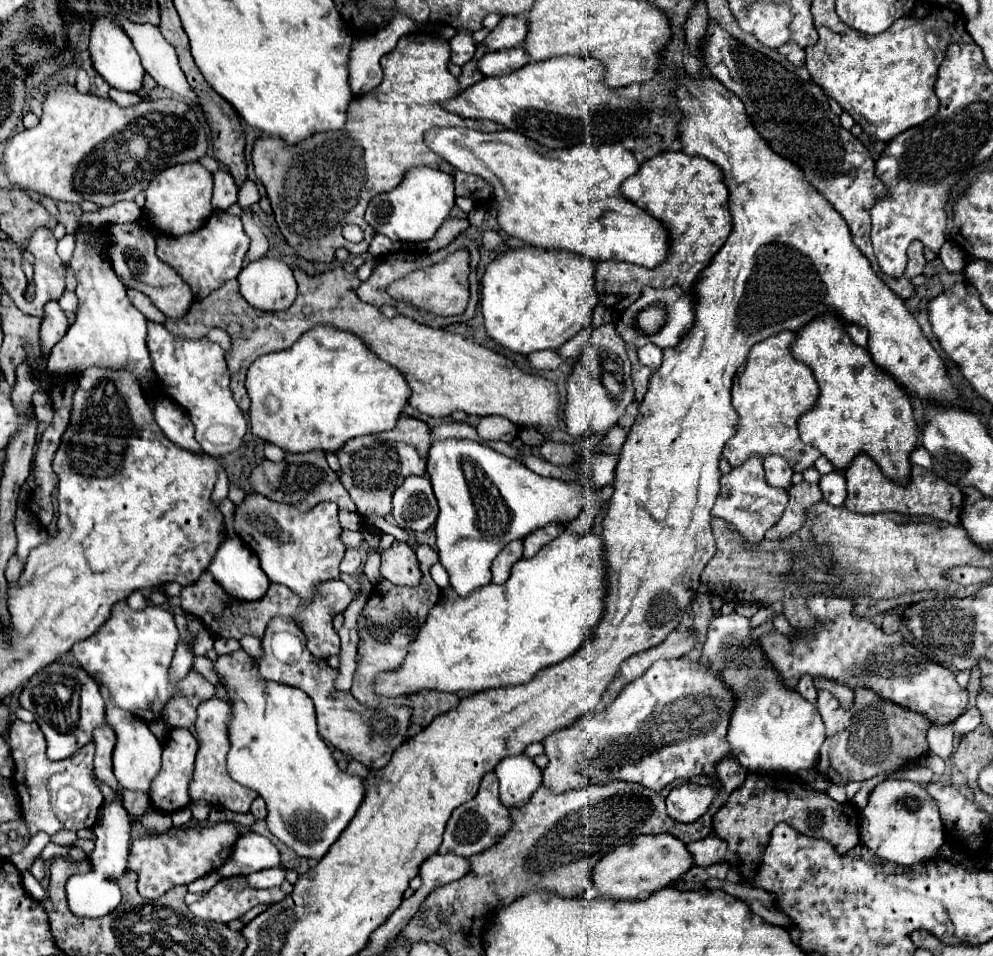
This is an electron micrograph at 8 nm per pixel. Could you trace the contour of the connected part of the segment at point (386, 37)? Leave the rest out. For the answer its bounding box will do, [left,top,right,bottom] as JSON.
[350,14,418,96]

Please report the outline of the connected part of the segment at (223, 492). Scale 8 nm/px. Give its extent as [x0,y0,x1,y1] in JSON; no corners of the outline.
[212,468,228,504]

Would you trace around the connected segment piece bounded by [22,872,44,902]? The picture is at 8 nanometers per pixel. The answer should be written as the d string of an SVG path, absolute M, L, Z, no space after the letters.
M24 872L22 880L24 880L24 888L26 888L26 892L28 892L32 898L36 898L38 902L42 902L42 900L44 900L44 890L42 890L42 886L34 880L34 876L32 876L30 872Z

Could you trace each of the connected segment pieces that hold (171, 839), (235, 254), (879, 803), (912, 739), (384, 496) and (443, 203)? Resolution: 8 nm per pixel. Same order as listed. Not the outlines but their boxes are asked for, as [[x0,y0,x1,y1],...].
[[128,822,238,900],[146,212,250,300],[860,780,944,866],[816,690,930,782],[336,416,432,516],[364,166,454,242]]

